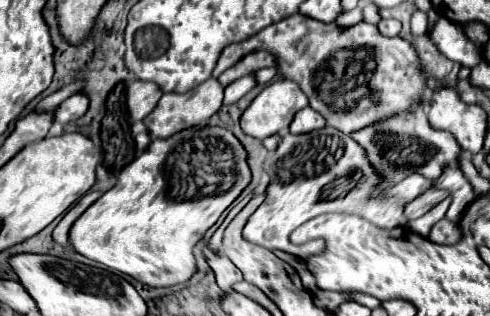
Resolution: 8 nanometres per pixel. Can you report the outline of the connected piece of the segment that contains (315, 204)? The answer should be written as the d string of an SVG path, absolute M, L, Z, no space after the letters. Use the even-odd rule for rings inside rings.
M326 125L326 127L318 129L318 131L310 131L306 135L292 135L292 133L284 135L280 145L278 145L278 149L276 149L276 155L264 163L264 169L270 175L268 195L266 195L266 201L248 219L248 223L244 227L244 237L248 241L252 241L252 243L258 243L258 245L270 249L270 251L282 249L282 251L292 253L292 255L296 255L300 259L306 259L308 255L318 253L318 251L312 249L312 245L308 245L308 243L306 245L294 245L290 241L290 233L294 229L298 229L302 223L314 219L316 215L322 215L322 213L354 213L354 215L362 215L364 219L368 219L370 223L374 223L374 225L378 225L382 229L394 229L394 227L404 227L408 223L406 217L404 217L404 207L412 199L416 199L418 195L422 195L424 191L428 191L432 187L450 191L452 202L445 217L452 222L459 222L464 209L474 201L472 186L459 167L451 165L444 169L442 175L436 181L430 181L420 173L410 173L406 179L394 183L392 187L378 189L380 175L374 169L374 165L368 161L368 155L364 151L364 147L360 147L350 135L344 135L342 131L338 131L338 129L330 127L330 125Z

